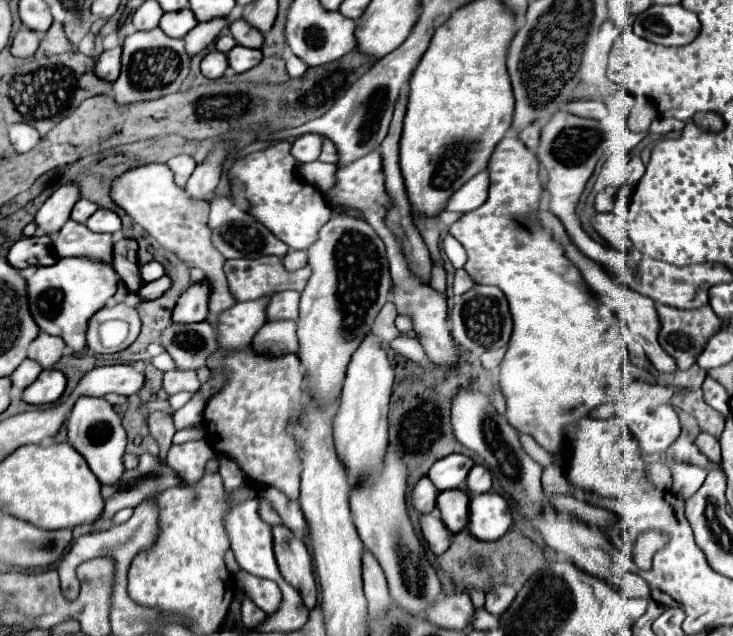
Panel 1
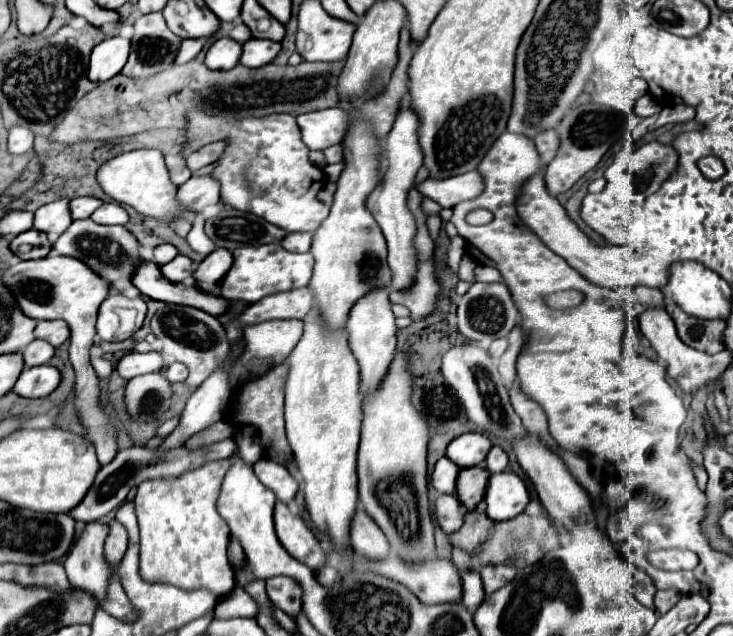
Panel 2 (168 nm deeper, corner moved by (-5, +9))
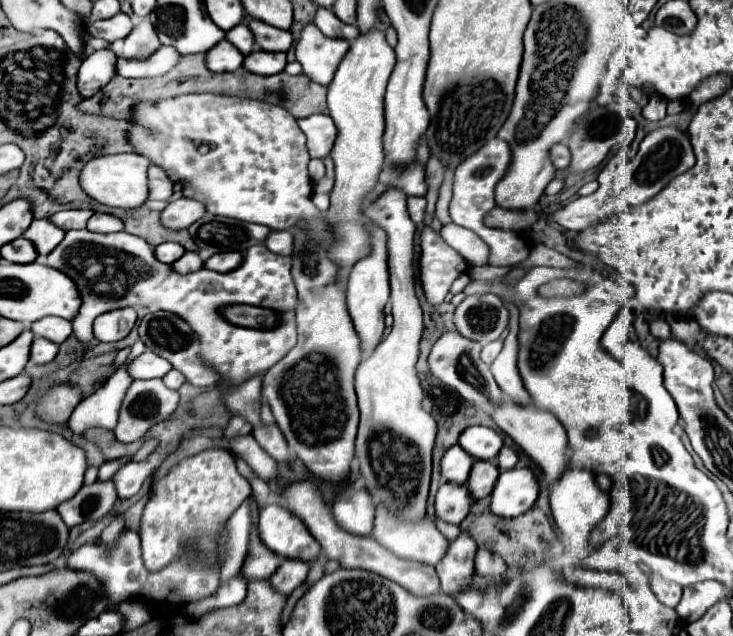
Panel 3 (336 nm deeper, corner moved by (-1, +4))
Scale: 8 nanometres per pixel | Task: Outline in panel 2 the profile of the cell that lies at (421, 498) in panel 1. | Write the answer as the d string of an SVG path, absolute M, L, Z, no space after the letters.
M441 458L435 464L435 470L431 474L431 486L439 492L439 494L455 494L455 478L459 474L459 468L449 460L449 458Z

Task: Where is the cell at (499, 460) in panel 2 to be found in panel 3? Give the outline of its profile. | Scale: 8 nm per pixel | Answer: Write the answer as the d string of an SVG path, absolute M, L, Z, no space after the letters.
M503 447L503 449L499 451L499 455L497 455L495 461L497 461L499 469L511 469L511 467L515 467L517 459L519 459L519 455L517 455L511 447Z

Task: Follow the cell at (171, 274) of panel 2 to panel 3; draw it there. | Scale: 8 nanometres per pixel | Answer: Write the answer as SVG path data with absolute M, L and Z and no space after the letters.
M187 251L181 259L177 259L175 263L173 263L173 269L177 271L177 273L193 273L193 271L199 271L201 267L205 265L205 261L201 259L201 255L199 255L199 251Z

